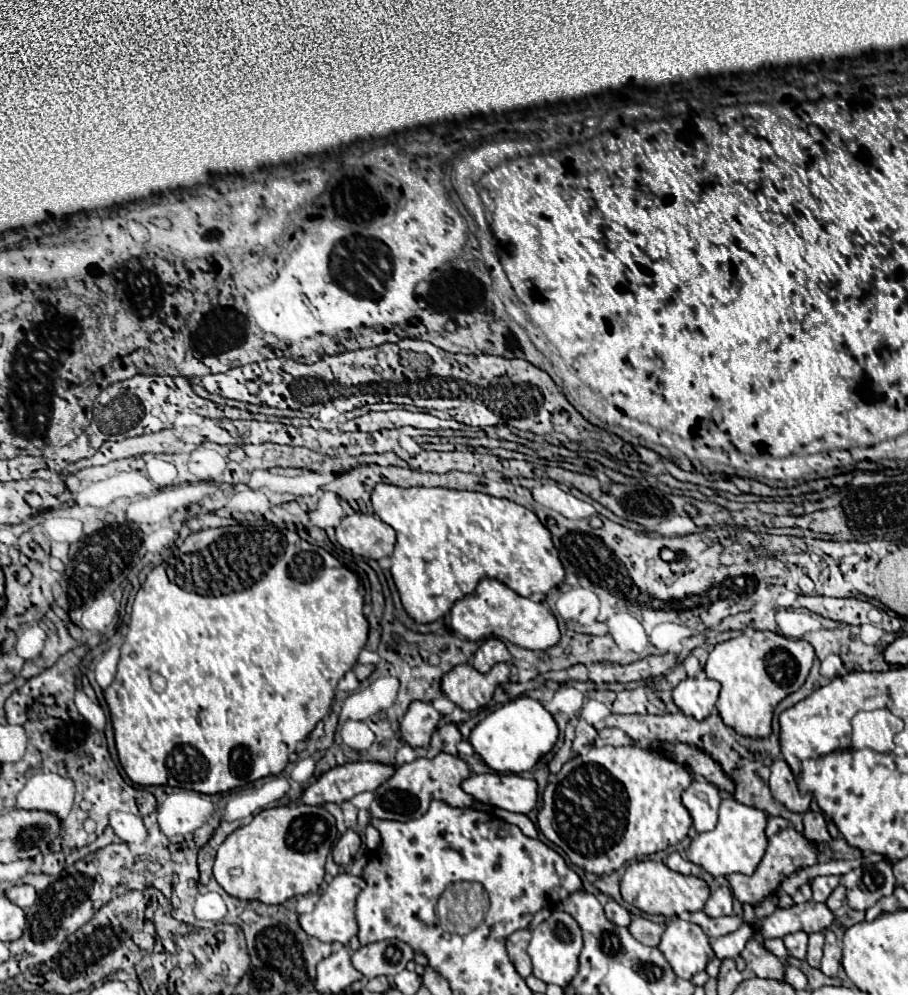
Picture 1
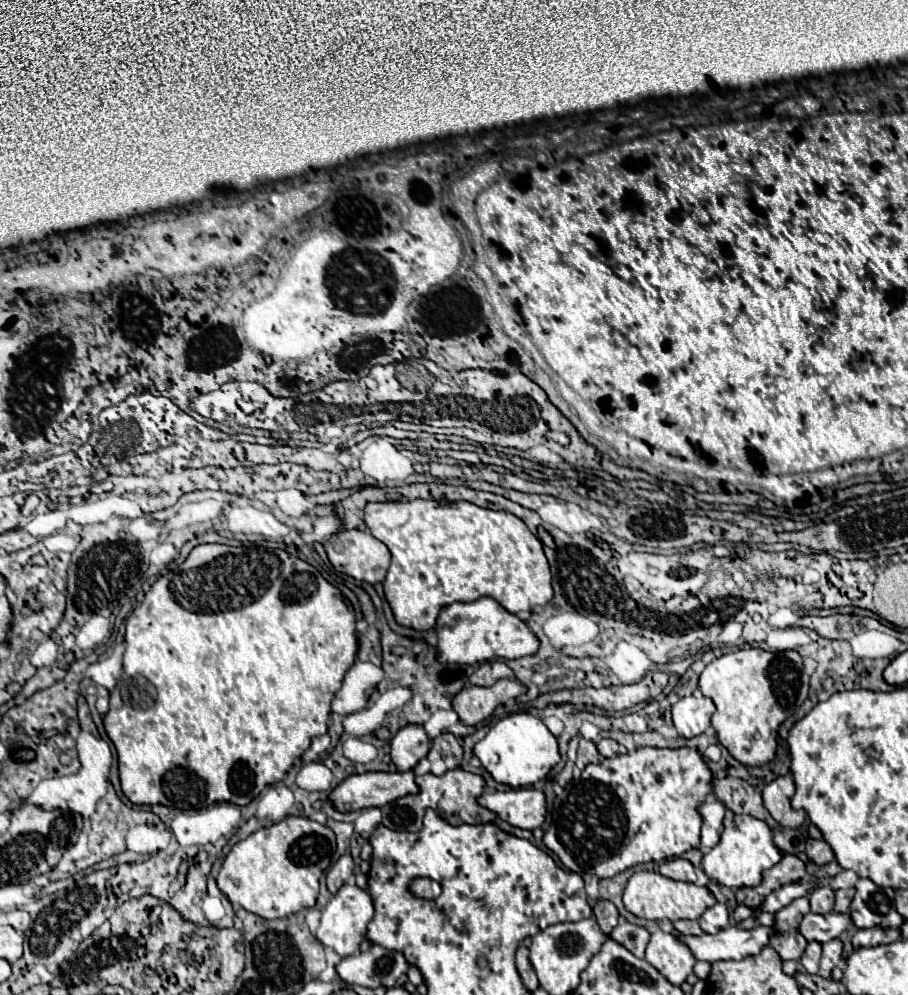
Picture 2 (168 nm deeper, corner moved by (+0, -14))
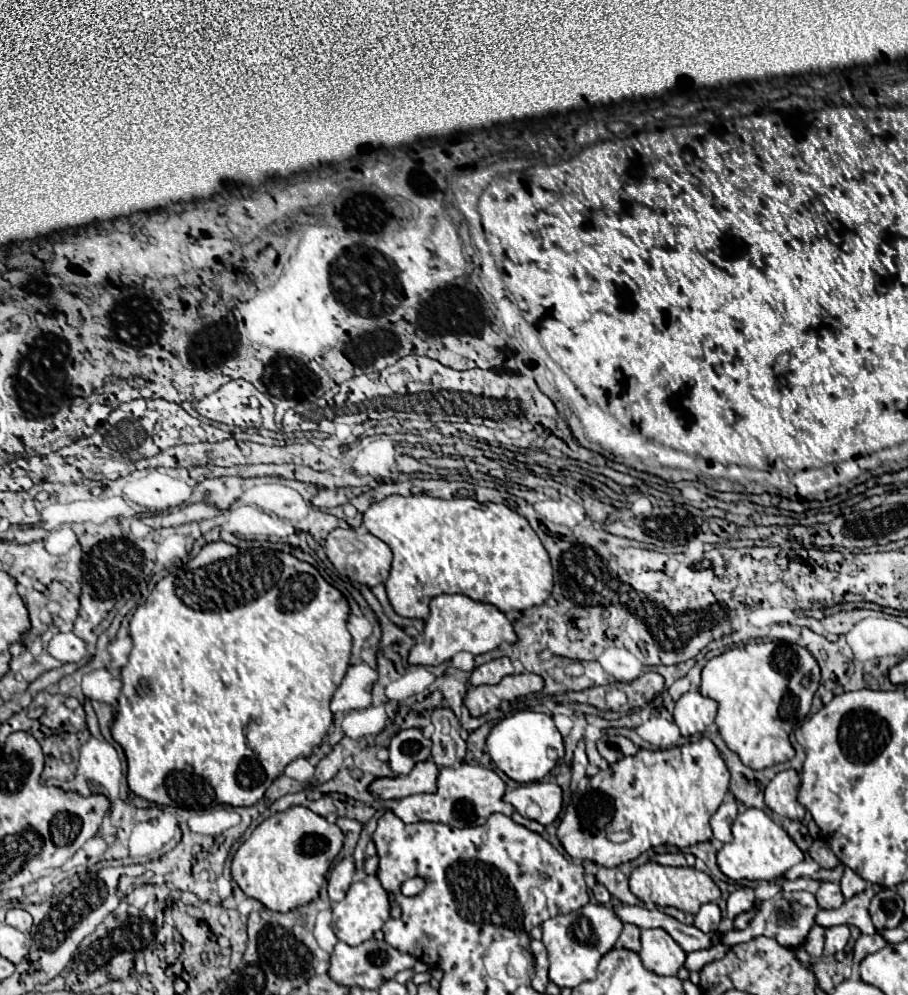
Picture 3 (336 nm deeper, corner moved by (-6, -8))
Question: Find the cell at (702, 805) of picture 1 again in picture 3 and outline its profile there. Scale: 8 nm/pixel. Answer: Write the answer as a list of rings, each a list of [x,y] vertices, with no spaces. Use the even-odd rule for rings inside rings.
[[[731,793],[725,795],[719,811],[711,817],[711,829],[713,829],[713,837],[719,839],[721,843],[729,843],[731,837],[731,825],[737,817],[737,801]]]

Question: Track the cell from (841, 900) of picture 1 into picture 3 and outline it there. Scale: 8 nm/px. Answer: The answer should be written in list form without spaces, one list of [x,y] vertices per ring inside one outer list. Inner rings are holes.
[[[845,869],[845,875],[843,875],[843,879],[841,879],[841,891],[843,891],[845,899],[851,899],[853,895],[865,891],[865,887],[867,887],[867,883],[863,881],[863,877],[859,877],[859,875],[857,875],[855,871],[851,871],[851,869]]]

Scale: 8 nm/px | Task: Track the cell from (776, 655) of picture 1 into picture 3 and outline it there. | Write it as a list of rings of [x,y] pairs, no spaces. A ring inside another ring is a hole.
[[[747,643],[735,649],[729,649],[717,657],[713,657],[711,661],[707,661],[707,665],[703,667],[701,673],[701,695],[711,697],[719,703],[719,711],[717,711],[717,727],[719,733],[723,737],[723,741],[727,743],[727,747],[731,751],[735,751],[741,761],[751,767],[751,769],[765,769],[783,761],[789,761],[795,751],[789,743],[789,733],[799,725],[799,721],[803,721],[811,709],[811,699],[813,693],[817,691],[821,681],[821,673],[819,673],[819,665],[813,659],[813,655],[799,647],[799,645],[791,645],[791,643]],[[803,679],[809,679],[809,683],[805,685]]]

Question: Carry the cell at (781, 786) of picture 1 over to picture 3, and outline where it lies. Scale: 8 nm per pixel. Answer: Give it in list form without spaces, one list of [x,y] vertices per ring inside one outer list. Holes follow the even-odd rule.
[[[787,769],[777,773],[765,789],[765,803],[771,811],[779,815],[787,815],[789,819],[801,821],[805,817],[803,805],[797,801],[799,791],[799,775],[795,769]]]

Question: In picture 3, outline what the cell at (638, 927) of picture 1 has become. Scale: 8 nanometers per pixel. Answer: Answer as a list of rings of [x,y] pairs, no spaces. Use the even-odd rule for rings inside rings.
[[[625,923],[615,947],[625,947],[625,949],[631,949],[631,951],[639,951],[641,949],[641,929],[637,925]]]

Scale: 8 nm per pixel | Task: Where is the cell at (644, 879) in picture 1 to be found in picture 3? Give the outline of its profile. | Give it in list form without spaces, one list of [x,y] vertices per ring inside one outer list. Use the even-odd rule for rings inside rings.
[[[649,861],[645,865],[639,865],[635,873],[631,873],[631,893],[639,897],[645,905],[655,905],[659,909],[663,907],[675,907],[685,913],[697,913],[703,903],[719,901],[721,891],[713,883],[713,879],[707,873],[701,873],[691,867],[663,867],[657,861]]]

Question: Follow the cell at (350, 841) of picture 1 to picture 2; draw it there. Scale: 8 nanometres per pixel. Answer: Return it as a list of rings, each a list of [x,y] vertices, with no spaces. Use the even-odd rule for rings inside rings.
[[[347,853],[329,869],[329,873],[327,873],[327,889],[329,889],[329,893],[335,895],[347,883],[347,879],[353,875],[353,867],[355,867],[353,859]]]

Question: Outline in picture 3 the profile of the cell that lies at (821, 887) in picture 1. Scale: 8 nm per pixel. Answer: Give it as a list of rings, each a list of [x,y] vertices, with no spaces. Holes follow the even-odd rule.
[[[821,883],[819,891],[817,891],[817,903],[821,909],[835,909],[839,907],[845,899],[843,899],[843,893],[841,893],[841,887],[837,883]]]

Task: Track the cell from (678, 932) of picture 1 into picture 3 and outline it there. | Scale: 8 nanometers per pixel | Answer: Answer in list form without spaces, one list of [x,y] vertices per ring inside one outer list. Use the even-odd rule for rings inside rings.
[[[643,929],[641,931],[641,959],[645,969],[657,975],[677,977],[679,969],[685,965],[687,953],[679,943],[663,929]]]

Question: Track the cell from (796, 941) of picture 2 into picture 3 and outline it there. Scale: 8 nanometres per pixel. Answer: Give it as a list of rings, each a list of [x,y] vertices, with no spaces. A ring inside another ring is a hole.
[[[779,891],[775,897],[767,899],[761,903],[757,915],[749,921],[747,929],[743,931],[729,931],[727,933],[727,941],[723,941],[723,945],[737,945],[737,943],[745,943],[745,941],[751,941],[755,937],[771,937],[775,939],[779,945],[783,947],[799,947],[803,945],[803,941],[807,939],[807,933],[811,931],[811,927],[815,925],[815,913],[819,911],[817,907],[817,901],[811,893],[805,893],[805,891],[797,891],[797,893],[785,893],[785,891]]]

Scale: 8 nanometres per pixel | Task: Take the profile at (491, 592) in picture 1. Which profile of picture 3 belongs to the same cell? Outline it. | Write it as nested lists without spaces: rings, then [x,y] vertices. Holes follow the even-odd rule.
[[[439,595],[431,601],[431,615],[425,621],[425,641],[411,649],[409,663],[413,665],[441,665],[457,653],[467,651],[481,655],[497,649],[501,643],[517,643],[513,623],[491,603],[473,601],[467,595]]]

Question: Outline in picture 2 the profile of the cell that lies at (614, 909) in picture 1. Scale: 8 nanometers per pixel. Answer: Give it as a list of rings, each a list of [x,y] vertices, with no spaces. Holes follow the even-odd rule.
[[[599,899],[599,901],[595,903],[593,915],[595,915],[595,919],[597,919],[597,923],[599,923],[599,927],[601,927],[601,931],[603,931],[605,935],[609,935],[609,933],[613,931],[613,927],[617,925],[617,917],[619,917],[617,907],[615,907],[613,903],[605,901],[605,899]]]

